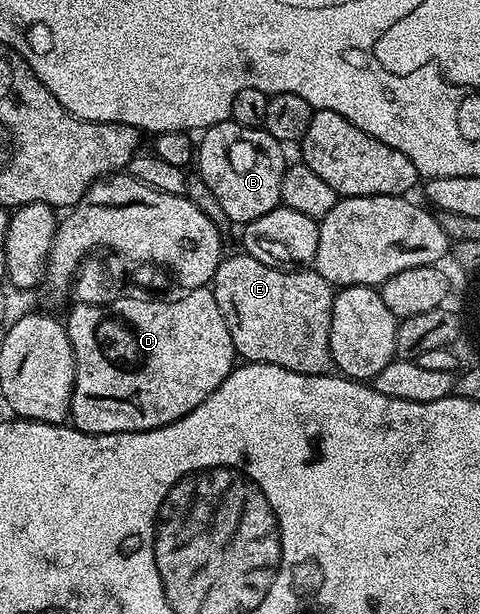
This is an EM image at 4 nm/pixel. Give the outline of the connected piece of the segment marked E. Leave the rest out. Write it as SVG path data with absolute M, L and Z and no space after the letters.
M244 251L237 252L231 257L230 254L223 256L216 267L216 275L212 282L216 307L220 307L220 315L224 315L228 335L232 335L235 354L246 363L272 363L276 367L284 367L288 371L304 375L325 374L332 365L330 328L335 286L326 282L313 267L277 269L252 259Z

